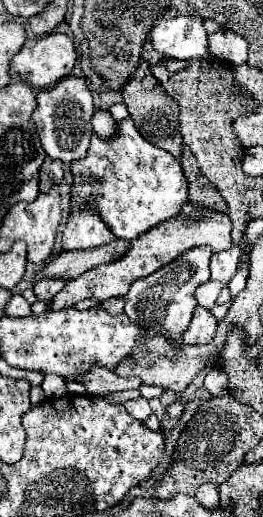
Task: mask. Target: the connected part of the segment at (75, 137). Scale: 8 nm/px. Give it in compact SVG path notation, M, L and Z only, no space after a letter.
M68 76L68 78L60 80L58 84L54 84L52 88L40 90L36 100L38 100L38 106L32 114L32 120L38 128L44 152L52 160L60 160L60 162L72 162L72 160L84 158L88 144L90 144L90 136L92 136L90 120L94 114L92 94L86 86L86 80Z

